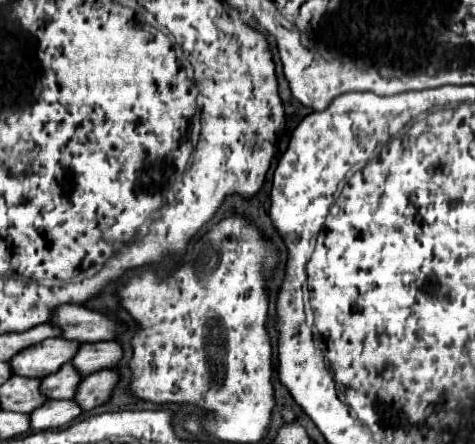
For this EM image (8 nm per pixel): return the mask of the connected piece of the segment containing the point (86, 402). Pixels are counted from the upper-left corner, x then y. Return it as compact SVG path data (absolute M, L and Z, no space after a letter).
M100 369L96 373L90 373L88 377L84 377L78 383L76 393L74 393L74 401L78 403L80 409L90 411L110 397L116 381L118 381L118 375L108 369Z

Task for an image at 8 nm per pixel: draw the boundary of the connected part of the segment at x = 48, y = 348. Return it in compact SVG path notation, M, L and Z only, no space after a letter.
M52 337L40 341L38 345L22 349L8 361L8 365L12 367L14 375L40 379L68 363L70 353L74 353L74 349L78 349L76 341L62 341L60 337Z

